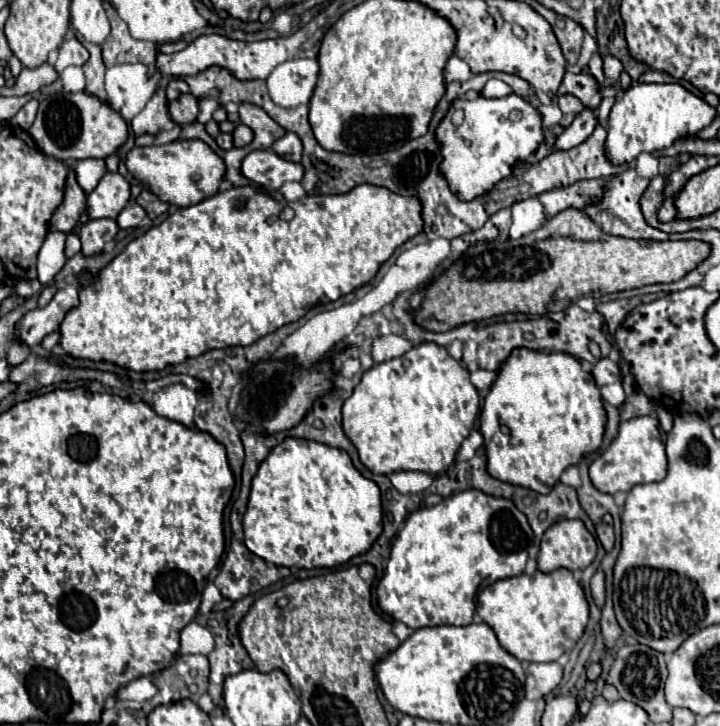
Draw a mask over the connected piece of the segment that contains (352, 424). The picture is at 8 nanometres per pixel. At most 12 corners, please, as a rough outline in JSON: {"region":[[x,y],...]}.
{"region":[[423,342],[343,404],[373,474],[441,474],[481,398]]}

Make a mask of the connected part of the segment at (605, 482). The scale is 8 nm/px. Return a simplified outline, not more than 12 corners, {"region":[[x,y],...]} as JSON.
{"region":[[655,416],[619,424],[589,466],[599,492],[629,492],[667,474]]}

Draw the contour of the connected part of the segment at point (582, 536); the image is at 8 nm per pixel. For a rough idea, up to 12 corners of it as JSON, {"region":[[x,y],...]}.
{"region":[[559,520],[541,538],[537,568],[585,570],[595,538],[581,520]]}

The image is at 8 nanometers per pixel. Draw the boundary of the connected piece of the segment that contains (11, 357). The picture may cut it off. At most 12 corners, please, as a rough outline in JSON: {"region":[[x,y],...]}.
{"region":[[21,340],[11,342],[7,362],[21,364],[31,348],[25,348]]}

